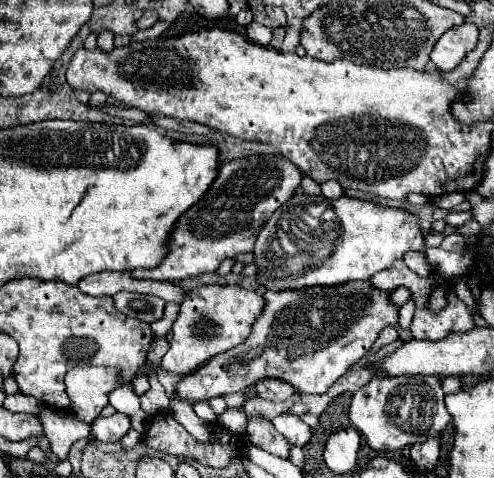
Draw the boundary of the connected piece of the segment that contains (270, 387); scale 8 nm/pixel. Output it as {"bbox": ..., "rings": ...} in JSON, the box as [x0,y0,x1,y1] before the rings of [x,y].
{"bbox":[256,380,294,402],"rings":[[[262,380],[260,384],[256,384],[256,390],[260,398],[272,402],[284,402],[294,394],[294,388],[284,384],[282,380]]]}

